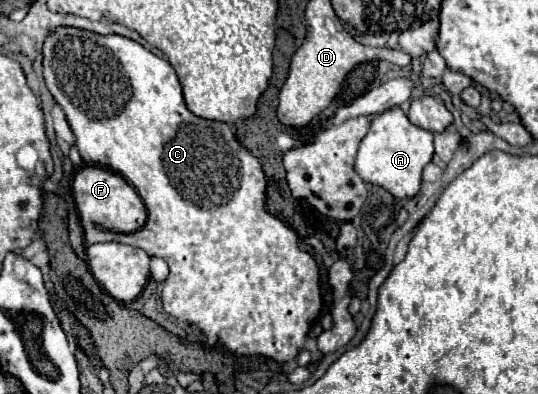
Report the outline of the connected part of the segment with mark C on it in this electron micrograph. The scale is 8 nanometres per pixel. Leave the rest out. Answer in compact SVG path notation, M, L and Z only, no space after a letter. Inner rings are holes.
M58 26L56 30L50 30L48 36L44 38L44 46L42 46L42 72L44 72L44 80L46 80L50 94L54 96L54 100L62 106L62 110L66 114L66 120L68 120L74 136L76 136L76 148L80 152L82 160L86 164L106 166L106 168L118 172L122 178L126 178L136 188L136 192L140 194L140 198L144 200L144 206L148 210L146 224L140 230L130 232L130 234L116 234L116 232L102 230L102 228L92 230L90 222L82 222L84 244L92 246L96 242L122 242L122 244L130 244L134 248L144 250L148 256L164 258L170 266L170 274L168 274L168 278L164 282L164 290L162 290L164 310L178 320L186 320L186 322L200 326L200 330L208 336L210 346L218 344L218 346L222 346L234 354L266 356L266 358L272 358L276 362L288 362L288 360L296 358L298 352L302 350L304 342L306 342L306 334L310 330L310 324L316 320L316 316L322 308L320 268L308 252L298 248L296 232L266 212L266 176L262 172L262 166L260 166L256 156L252 156L244 146L240 146L240 142L232 134L230 126L226 122L218 122L218 120L202 120L196 114L192 114L184 104L182 86L178 82L174 68L168 64L168 60L152 54L150 50L140 46L138 42L124 38L124 36L118 36L118 34L102 36L96 32L70 28L70 26Z

